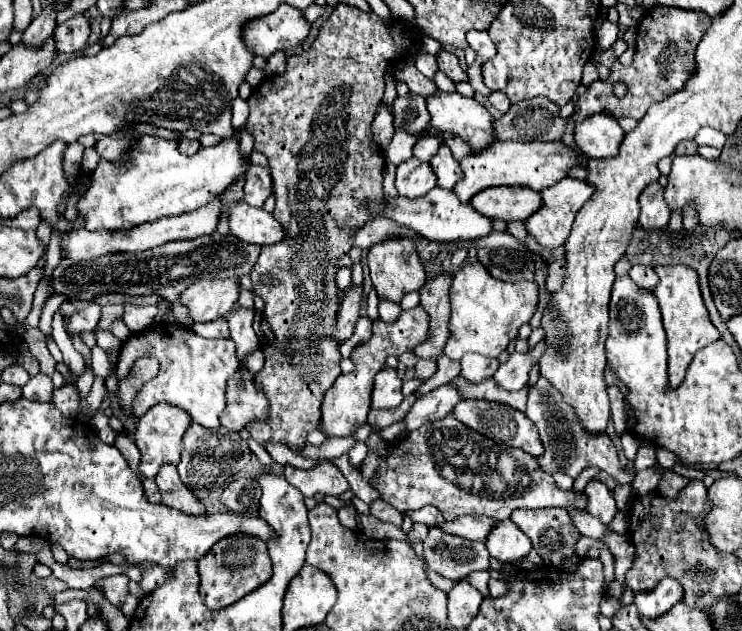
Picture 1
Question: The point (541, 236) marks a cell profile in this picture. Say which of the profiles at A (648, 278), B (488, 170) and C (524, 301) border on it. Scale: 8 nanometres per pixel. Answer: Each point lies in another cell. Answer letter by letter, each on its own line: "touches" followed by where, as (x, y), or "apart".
A: apart
B: touches (553, 184)
C: apart

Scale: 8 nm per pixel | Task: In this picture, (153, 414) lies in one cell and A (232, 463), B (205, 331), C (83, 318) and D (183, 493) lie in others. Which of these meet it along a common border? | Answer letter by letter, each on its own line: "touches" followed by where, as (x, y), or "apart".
A: touches (181, 445)
B: apart
C: apart
D: touches (161, 468)

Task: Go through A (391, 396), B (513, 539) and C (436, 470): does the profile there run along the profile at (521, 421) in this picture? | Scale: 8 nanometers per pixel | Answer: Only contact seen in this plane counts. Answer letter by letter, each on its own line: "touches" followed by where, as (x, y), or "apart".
A: apart
B: apart
C: touches (489, 437)

